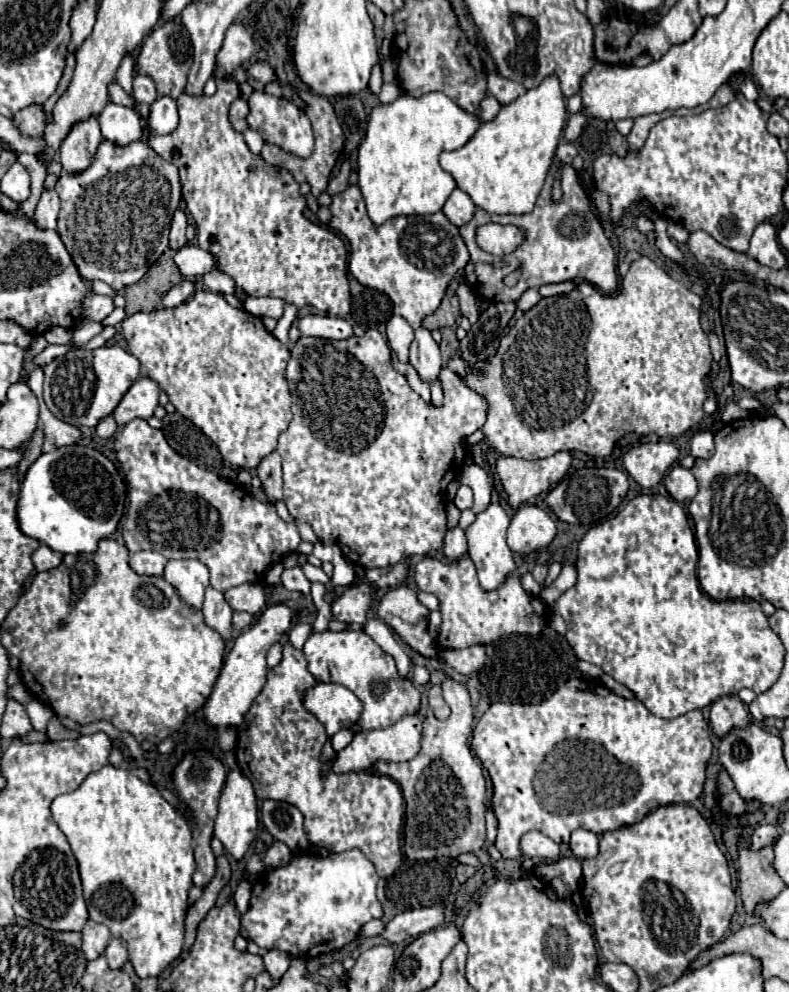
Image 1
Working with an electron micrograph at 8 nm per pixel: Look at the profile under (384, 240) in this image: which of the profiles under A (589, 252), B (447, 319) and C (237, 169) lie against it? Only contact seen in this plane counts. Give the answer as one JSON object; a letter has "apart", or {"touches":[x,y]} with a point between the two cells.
{"A":{"touches":[466,247]},"B":{"touches":[439,305]},"C":{"touches":[345,244]}}

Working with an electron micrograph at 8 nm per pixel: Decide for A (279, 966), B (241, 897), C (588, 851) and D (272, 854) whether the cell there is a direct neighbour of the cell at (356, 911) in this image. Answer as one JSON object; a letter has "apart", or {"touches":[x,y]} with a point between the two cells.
{"A":{"touches":[282,951]},"B":{"touches":[248,900]},"C":"apart","D":{"touches":[281,865]}}

